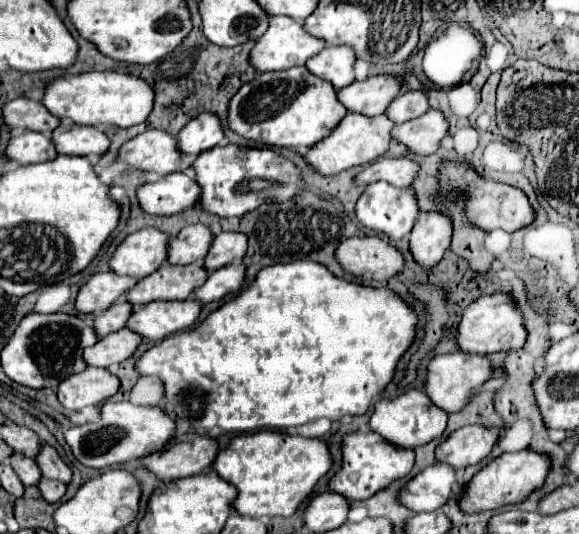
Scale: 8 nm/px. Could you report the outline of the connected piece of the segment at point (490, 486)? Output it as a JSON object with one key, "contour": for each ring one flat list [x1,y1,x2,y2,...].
{"contour":[[530,448,518,452,504,452,472,478,472,482,466,486,460,498,460,508,464,512,482,512,482,510,496,510,508,504,520,504,522,500,528,498,530,492,538,490,538,486,546,482,548,474,550,474,548,454,534,454,534,450]]}

